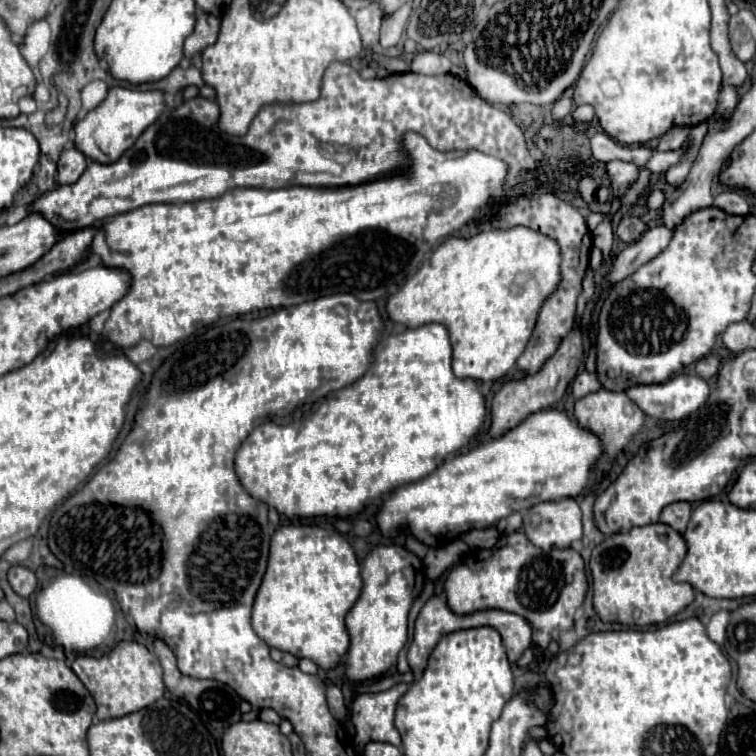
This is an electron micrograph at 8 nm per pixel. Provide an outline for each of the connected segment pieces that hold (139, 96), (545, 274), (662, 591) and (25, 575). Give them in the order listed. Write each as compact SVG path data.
M125 87L109 89L105 101L89 111L81 121L75 123L75 147L91 161L109 165L115 163L135 141L137 137L153 123L163 111L163 93L161 91L133 91Z
M513 227L513 229L491 229L491 231L483 231L471 239L455 239L451 237L449 241L441 243L423 263L423 267L395 293L389 297L385 309L387 309L387 315L391 321L395 323L401 323L405 327L421 327L425 323L441 323L449 329L449 335L451 335L451 343L453 343L453 373L457 375L457 379L475 379L475 381L499 381L507 375L507 371L515 365L517 357L521 355L521 351L525 349L529 337L531 337L531 331L535 327L535 321L537 321L537 311L541 307L541 303L553 293L553 287L557 287L559 283L559 263L561 263L561 255L559 255L559 247L557 243L551 239L551 237L545 237L533 229L527 229L527 227Z
M663 523L633 527L631 531L605 537L593 549L589 561L593 575L593 607L601 621L643 627L663 623L681 613L693 601L693 589L689 583L673 583L671 577L685 555L685 539Z
M15 565L9 569L9 583L13 587L13 591L21 597L29 597L35 587L37 587L37 577L31 569L27 567L21 567L21 565Z

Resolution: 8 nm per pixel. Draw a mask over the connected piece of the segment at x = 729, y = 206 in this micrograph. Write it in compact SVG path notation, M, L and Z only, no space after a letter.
M723 191L721 195L715 197L713 205L721 207L723 211L737 213L737 215L747 215L749 213L749 205L747 205L745 197L739 191Z

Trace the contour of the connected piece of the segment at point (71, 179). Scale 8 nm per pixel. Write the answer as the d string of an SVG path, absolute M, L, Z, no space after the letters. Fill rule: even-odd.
M67 147L61 153L61 159L57 163L57 179L59 179L59 185L75 183L81 177L81 173L85 171L85 167L87 167L87 159L75 147Z

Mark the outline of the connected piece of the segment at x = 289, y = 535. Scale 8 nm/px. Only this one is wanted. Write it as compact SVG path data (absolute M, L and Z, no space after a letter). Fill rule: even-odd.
M283 525L271 537L269 565L253 605L253 629L269 647L281 649L299 659L311 659L321 669L335 669L349 649L345 615L355 605L361 587L361 567L347 539L343 539L335 531L327 533L327 529L317 525Z

